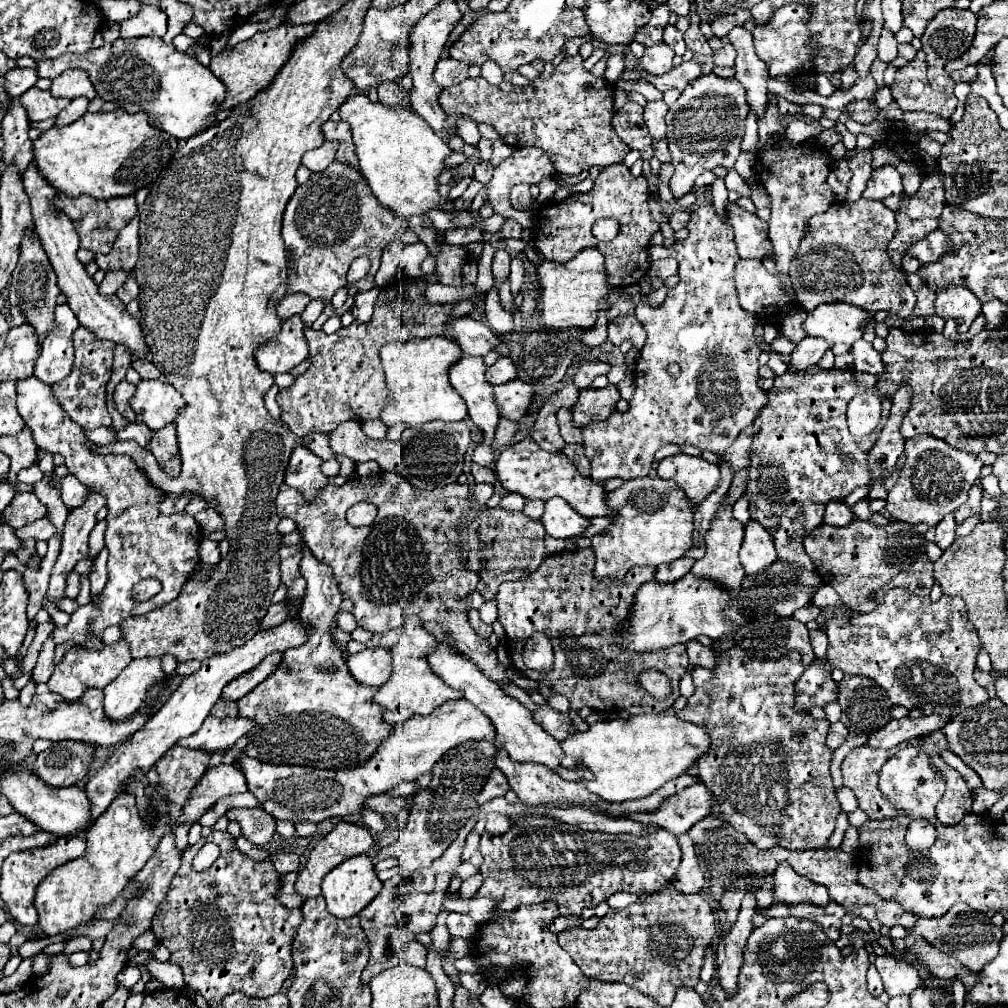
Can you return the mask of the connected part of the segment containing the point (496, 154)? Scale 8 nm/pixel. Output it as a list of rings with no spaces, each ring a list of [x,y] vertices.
[[[501,139],[493,143],[493,157],[491,157],[491,163],[497,167],[501,161],[505,161],[509,155],[513,153],[513,147],[507,147]]]

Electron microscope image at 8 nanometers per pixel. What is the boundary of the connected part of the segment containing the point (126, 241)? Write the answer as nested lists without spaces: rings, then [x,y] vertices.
[[[139,217],[129,221],[129,225],[119,233],[111,253],[95,255],[95,263],[103,271],[119,271],[119,269],[129,271],[137,263],[137,253],[139,253]]]

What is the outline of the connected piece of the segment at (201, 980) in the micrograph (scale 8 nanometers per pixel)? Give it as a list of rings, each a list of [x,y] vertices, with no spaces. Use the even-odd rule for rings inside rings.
[[[213,831],[209,837],[202,837],[198,843],[183,852],[179,871],[171,881],[165,901],[161,901],[161,905],[157,907],[151,929],[157,941],[171,951],[171,963],[183,969],[187,987],[203,995],[209,1007],[217,1007],[225,995],[235,991],[261,999],[275,995],[289,977],[293,969],[291,943],[297,933],[297,927],[303,921],[303,915],[299,909],[287,909],[281,905],[281,901],[277,901],[279,883],[281,875],[273,869],[273,863],[255,863],[247,855],[239,853],[235,841],[227,831]],[[206,843],[219,845],[221,853],[209,869],[195,873],[193,859]]]

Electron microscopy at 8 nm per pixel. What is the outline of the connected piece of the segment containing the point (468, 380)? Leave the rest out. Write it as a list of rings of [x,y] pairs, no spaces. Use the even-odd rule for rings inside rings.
[[[463,357],[461,361],[457,361],[451,369],[449,369],[449,379],[451,379],[451,385],[455,387],[455,391],[465,399],[467,407],[469,407],[469,419],[481,429],[483,433],[483,443],[473,451],[473,461],[477,465],[483,465],[483,467],[489,467],[493,463],[493,437],[495,437],[495,427],[499,423],[499,405],[495,401],[495,395],[493,395],[493,385],[489,385],[485,381],[485,369],[487,365],[483,363],[481,357]]]

